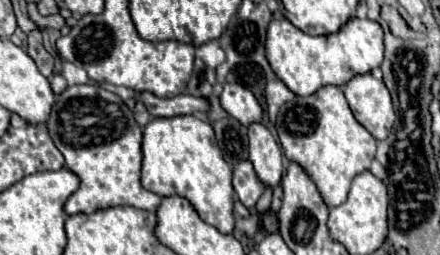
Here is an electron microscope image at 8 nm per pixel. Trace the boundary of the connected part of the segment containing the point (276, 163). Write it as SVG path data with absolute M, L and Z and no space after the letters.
M262 123L248 125L250 139L250 161L258 177L268 185L276 187L282 179L282 151L276 139Z

